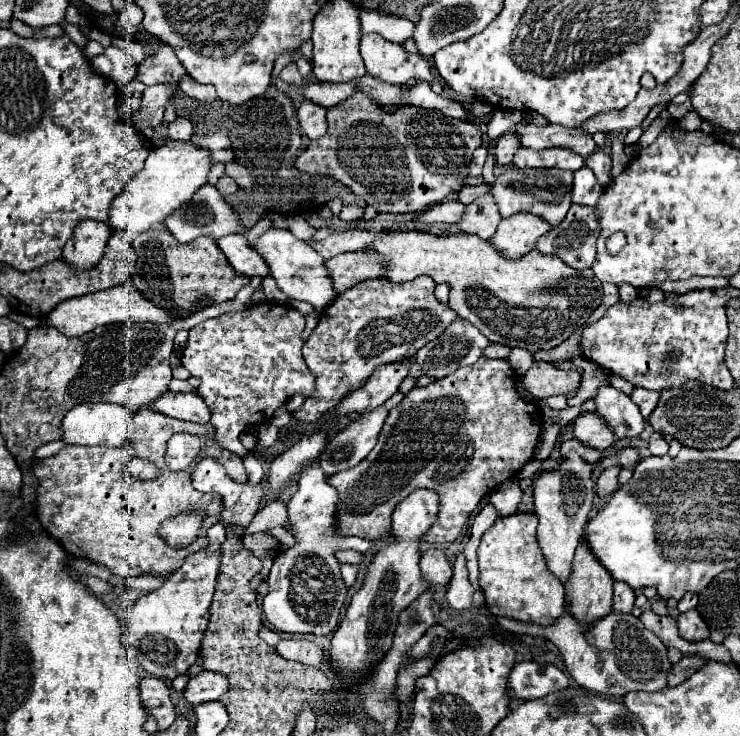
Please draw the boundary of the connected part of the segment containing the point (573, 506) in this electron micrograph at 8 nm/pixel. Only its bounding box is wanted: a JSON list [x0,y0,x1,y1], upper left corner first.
[534,452,594,584]

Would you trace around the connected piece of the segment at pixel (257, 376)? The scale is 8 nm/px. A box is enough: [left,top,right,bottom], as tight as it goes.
[164,302,316,472]

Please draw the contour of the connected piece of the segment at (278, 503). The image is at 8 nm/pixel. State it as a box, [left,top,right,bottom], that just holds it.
[243,498,288,533]

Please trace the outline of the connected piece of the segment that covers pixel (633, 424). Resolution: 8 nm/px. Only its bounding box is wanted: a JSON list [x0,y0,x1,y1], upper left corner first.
[592,384,644,438]

